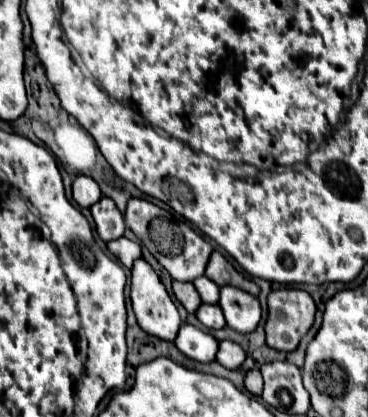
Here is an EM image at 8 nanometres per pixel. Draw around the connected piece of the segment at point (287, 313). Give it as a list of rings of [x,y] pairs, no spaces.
[[[279,288],[269,294],[267,304],[267,346],[281,352],[295,350],[315,320],[315,302],[311,294],[305,290]]]

